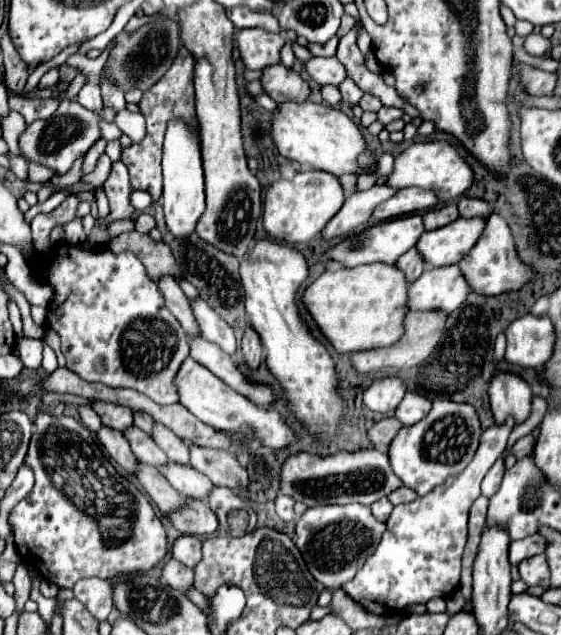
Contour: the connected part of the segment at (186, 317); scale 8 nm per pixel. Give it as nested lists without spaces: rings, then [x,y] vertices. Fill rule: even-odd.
[[[164,276],[162,280],[158,280],[158,286],[160,286],[160,290],[166,298],[166,306],[178,318],[178,322],[182,324],[186,334],[188,336],[198,336],[200,334],[198,332],[198,322],[194,320],[194,312],[190,312],[190,300],[182,292],[182,288],[176,284],[176,280],[172,280],[170,276]]]

